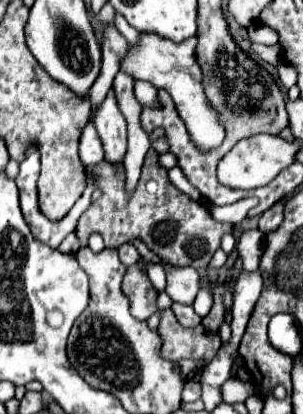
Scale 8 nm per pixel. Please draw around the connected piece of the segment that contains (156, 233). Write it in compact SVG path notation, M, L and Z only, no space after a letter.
M149 149L143 165L141 179L137 189L131 197L125 193L125 173L123 167L105 167L105 161L87 169L87 177L95 179L95 187L103 191L101 199L93 201L89 209L81 215L77 225L77 237L81 239L81 247L87 245L91 233L101 233L105 239L105 247L119 247L131 239L141 239L153 253L157 253L167 265L193 265L201 269L201 289L211 285L209 281L209 259L221 245L223 233L231 231L233 225L219 223L211 217L211 213L199 205L197 201L189 199L185 193L177 191L169 179L167 169L157 165L157 151Z

